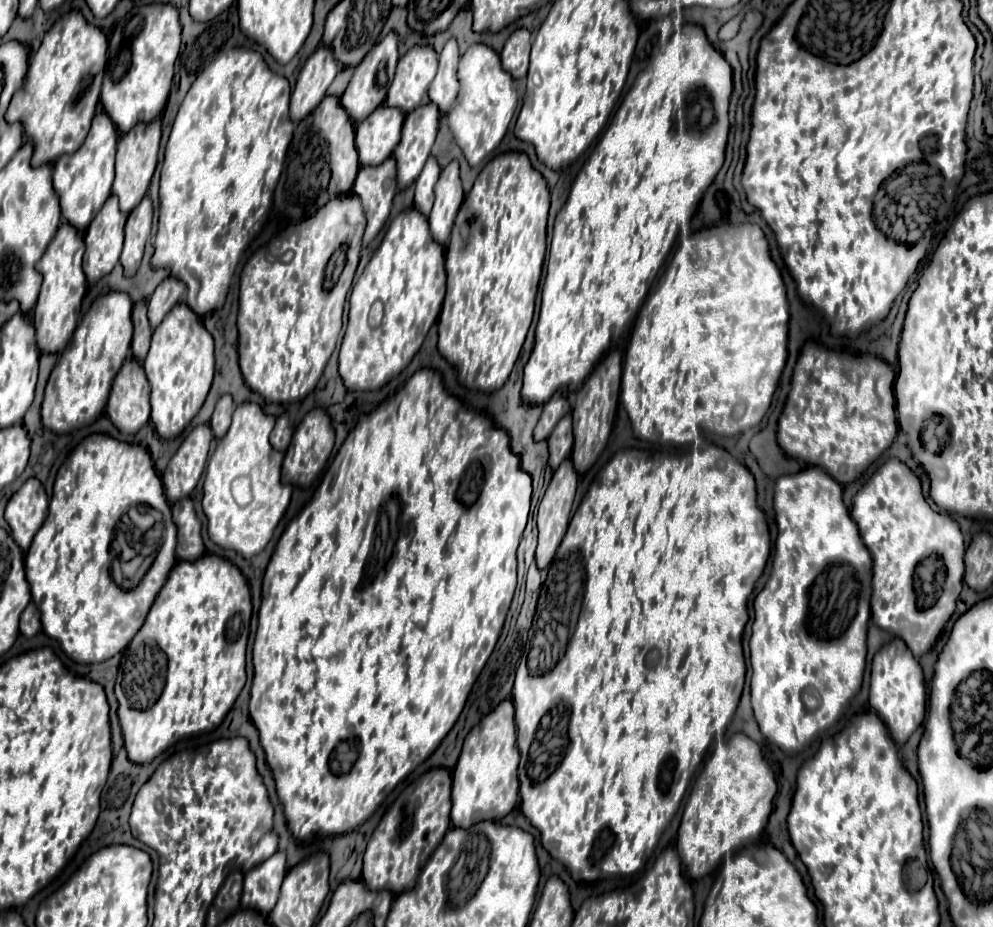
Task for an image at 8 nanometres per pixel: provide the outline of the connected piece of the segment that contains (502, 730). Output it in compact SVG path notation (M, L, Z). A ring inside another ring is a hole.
M512 701L498 703L464 739L458 763L452 771L452 825L470 827L482 819L502 819L518 803L516 725Z

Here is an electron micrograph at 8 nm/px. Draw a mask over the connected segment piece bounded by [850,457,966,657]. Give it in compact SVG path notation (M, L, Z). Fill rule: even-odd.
M896 457L888 459L886 463L882 463L870 475L870 479L858 489L858 493L854 495L854 503L852 503L850 513L852 513L852 519L856 521L858 529L860 529L864 545L868 547L868 551L872 553L872 559L874 559L872 561L872 601L870 601L870 605L872 605L872 621L880 629L884 629L884 631L888 631L888 633L892 633L896 637L902 637L906 641L906 645L910 647L910 651L916 657L922 657L924 653L930 651L930 647L934 645L934 641L940 635L942 627L946 625L946 621L950 619L950 615L956 609L956 599L960 595L962 575L964 575L964 561L962 561L964 549L966 549L964 535L962 535L958 523L948 517L948 513L934 511L928 505L928 501L922 495L922 481L918 479L918 475L904 461L900 461ZM932 553L940 555L944 559L944 565L946 565L946 581L944 581L944 593L942 595L940 595L942 577L936 577L938 567L932 565L932 577L930 577L930 567L920 563L920 559L924 559L924 557L928 557ZM916 599L918 599L918 605L928 607L928 611L920 611L916 607Z

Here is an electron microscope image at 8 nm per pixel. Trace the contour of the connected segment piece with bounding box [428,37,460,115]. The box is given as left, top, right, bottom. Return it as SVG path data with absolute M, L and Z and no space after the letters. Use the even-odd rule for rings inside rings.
M452 37L442 53L440 53L440 65L438 65L438 73L428 89L428 95L430 95L430 101L436 103L440 107L440 113L444 115L450 105L454 103L454 97L458 93L458 79L456 79L456 67L458 67L458 57L460 57L460 51L458 51L458 45L456 45L456 39Z

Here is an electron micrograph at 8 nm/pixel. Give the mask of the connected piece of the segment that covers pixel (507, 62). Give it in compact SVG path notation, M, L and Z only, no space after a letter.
M526 27L516 29L504 43L504 49L500 53L502 67L514 77L522 79L528 71L528 55L532 45L532 33Z

